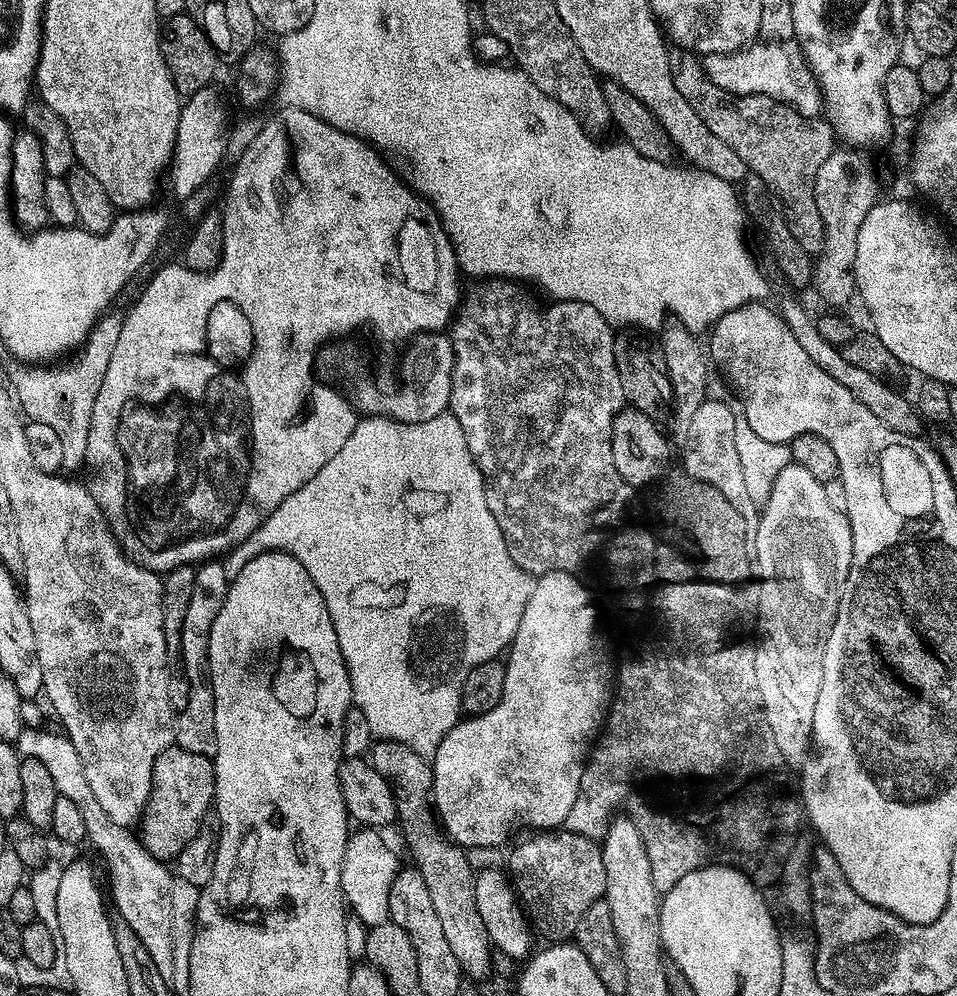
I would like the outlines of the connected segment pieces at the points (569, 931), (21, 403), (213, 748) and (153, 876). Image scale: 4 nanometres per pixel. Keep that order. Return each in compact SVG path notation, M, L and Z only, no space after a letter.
M544 830L529 836L532 837L525 844L507 853L507 875L535 935L545 936L548 942L571 941L582 914L606 890L606 866L602 866L600 844L567 830Z
M105 314L96 321L92 333L79 349L80 360L73 364L56 368L60 366L29 366L24 362L12 362L8 368L7 383L14 393L19 411L29 421L42 422L42 426L50 426L58 434L64 451L64 468L68 470L79 469L83 465L94 402L98 399L98 390L102 390L102 378L106 378L111 355L121 334L123 317L112 315Z
M204 562L196 568L194 590L190 597L190 606L186 606L186 616L182 618L180 635L180 657L184 660L184 673L188 679L188 697L186 706L175 713L175 747L190 750L190 754L202 754L215 757L218 750L218 738L214 730L214 694L208 680L208 651L210 650L210 630L214 627L214 618L222 610L222 602L228 593L229 580L223 563Z
M24 728L16 741L17 751L21 757L34 757L49 771L54 781L57 795L70 798L81 811L82 822L86 827L86 840L104 859L108 866L108 874L112 878L110 900L114 912L119 919L134 930L138 942L150 954L150 962L158 970L163 980L170 978L172 973L172 939L170 938L170 886L174 872L165 861L154 858L140 843L135 831L118 826L107 816L106 810L99 805L98 798L91 792L87 781L85 766L78 757L67 735L48 731L48 728Z

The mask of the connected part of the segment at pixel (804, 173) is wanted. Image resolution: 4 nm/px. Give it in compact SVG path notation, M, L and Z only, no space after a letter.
M679 46L673 47L668 54L670 70L674 78L674 86L678 86L678 94L694 106L694 114L710 126L713 134L718 134L738 158L748 168L749 173L758 175L765 183L767 191L777 196L778 208L783 213L784 220L789 224L790 233L794 234L795 241L802 246L804 250L811 254L818 254L824 248L824 223L822 214L818 214L818 202L814 194L814 186L818 178L818 170L822 170L822 164L834 150L834 133L832 125L824 118L809 118L798 114L789 104L784 104L780 100L775 100L769 96L735 96L722 86L716 86L704 72L703 63L698 59L697 53L691 50L685 50Z

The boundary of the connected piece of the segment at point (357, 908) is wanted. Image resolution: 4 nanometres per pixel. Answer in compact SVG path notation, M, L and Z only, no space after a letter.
M367 826L353 831L348 837L346 854L342 858L342 890L344 903L364 926L389 923L389 888L398 871L396 856L392 848L380 837L379 831Z

